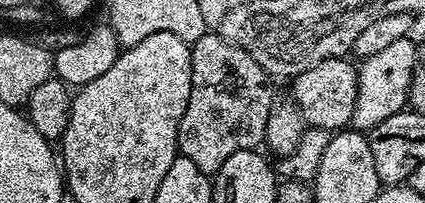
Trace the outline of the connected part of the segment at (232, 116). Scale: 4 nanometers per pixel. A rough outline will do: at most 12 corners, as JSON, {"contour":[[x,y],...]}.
{"contour":[[207,33],[191,44],[176,150],[215,176],[259,148],[268,72]]}

